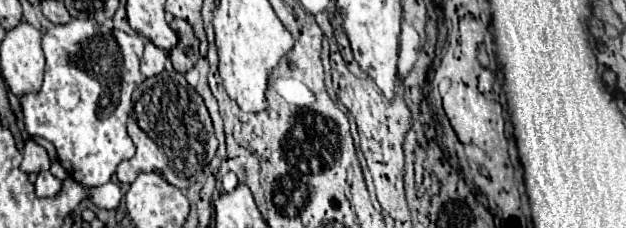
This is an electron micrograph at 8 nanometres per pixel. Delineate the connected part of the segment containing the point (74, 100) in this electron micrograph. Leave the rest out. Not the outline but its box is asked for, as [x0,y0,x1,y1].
[22,20,146,188]

